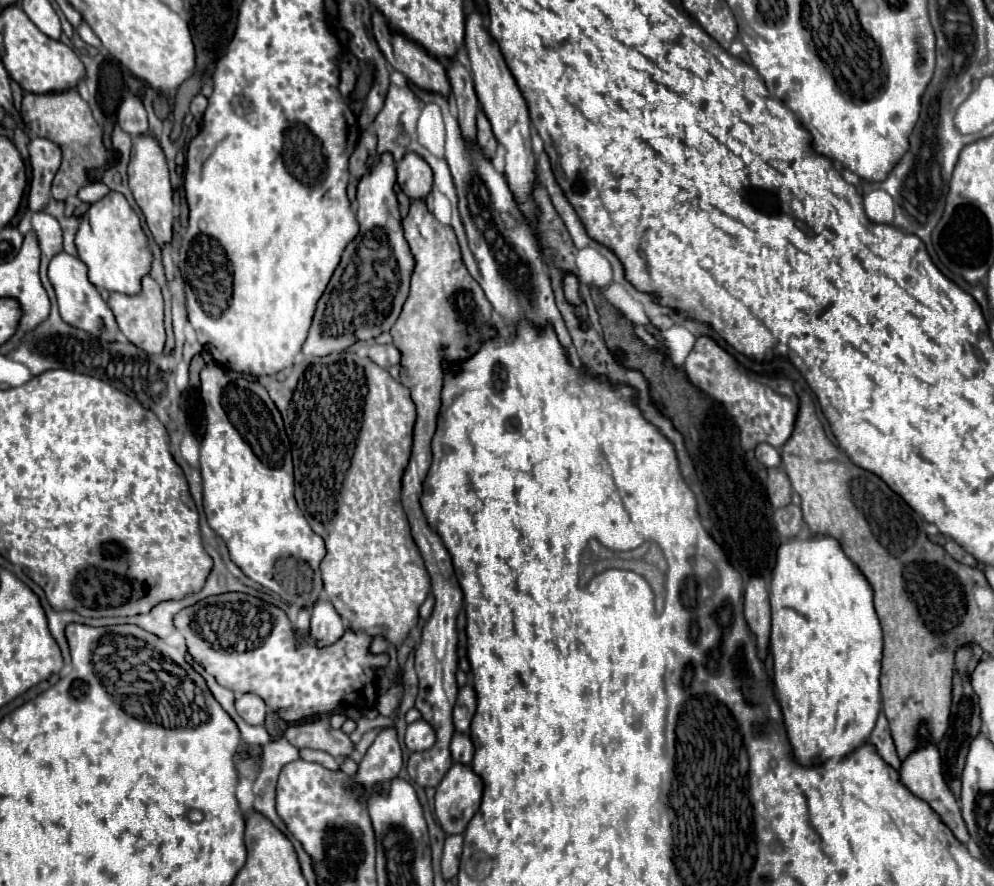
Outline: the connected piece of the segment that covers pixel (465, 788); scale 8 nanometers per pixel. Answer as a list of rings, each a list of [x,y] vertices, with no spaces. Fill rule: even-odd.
[[[452,764],[436,788],[436,816],[446,834],[462,834],[482,800],[482,778],[466,764]]]

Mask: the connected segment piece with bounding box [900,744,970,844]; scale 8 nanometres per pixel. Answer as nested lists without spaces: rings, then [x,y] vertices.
[[[924,744],[920,746],[918,750],[914,750],[914,754],[910,754],[910,758],[906,758],[906,762],[902,762],[902,770],[900,770],[900,780],[902,784],[920,800],[924,800],[938,816],[940,820],[952,830],[952,834],[956,836],[958,842],[962,844],[968,844],[970,836],[968,836],[968,830],[966,830],[966,824],[962,822],[962,816],[960,816],[960,808],[958,808],[958,802],[956,798],[950,794],[944,778],[942,778],[942,768],[940,768],[940,754],[938,754],[938,748],[934,744]]]

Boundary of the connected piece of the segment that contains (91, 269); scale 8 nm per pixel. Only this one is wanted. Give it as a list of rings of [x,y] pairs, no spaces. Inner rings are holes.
[[[108,192],[82,216],[82,224],[76,232],[76,248],[78,258],[88,266],[88,278],[96,288],[138,294],[142,276],[150,272],[152,254],[148,250],[146,234],[142,232],[140,218],[120,192]]]

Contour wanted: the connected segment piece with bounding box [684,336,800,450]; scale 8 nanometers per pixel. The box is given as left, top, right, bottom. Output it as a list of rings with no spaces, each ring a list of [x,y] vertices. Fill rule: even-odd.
[[[706,336],[696,340],[694,350],[686,358],[684,372],[698,390],[726,408],[728,416],[740,430],[740,446],[744,450],[754,450],[762,442],[780,450],[792,436],[800,400],[792,388],[792,382],[788,382],[786,378],[768,380],[748,374],[726,350],[722,350],[712,338]]]

